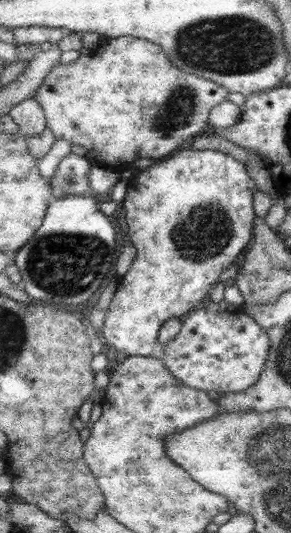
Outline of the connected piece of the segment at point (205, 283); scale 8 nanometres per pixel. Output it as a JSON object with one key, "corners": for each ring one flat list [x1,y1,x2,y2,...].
{"corners":[[184,147,182,150,170,154,169,157,154,161,148,168,139,170,126,181,126,192,119,206,122,206,123,211,125,211,123,214,125,217,123,218,128,227,126,238,135,248,136,256,131,260,129,269,117,280,114,296,109,302,109,308,105,317,103,317,101,334,103,334,103,339,105,339,108,346,113,347,117,352,121,352,126,356,147,357,151,355,153,345,158,342,159,329,162,329,165,322,171,320,171,318,181,319,181,315,189,314,191,309,195,309,201,303,201,299,207,297,207,291,211,289,213,283,217,283,217,279,223,273,223,269,229,267,235,261,235,257,243,251,243,247,251,239,251,229,254,229,253,193,254,181,251,181,246,166,241,161,238,161,237,158,215,150,195,150,190,147]]}

